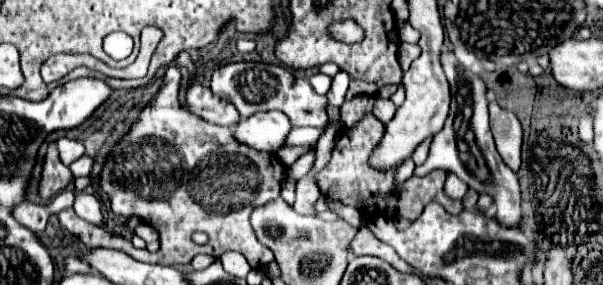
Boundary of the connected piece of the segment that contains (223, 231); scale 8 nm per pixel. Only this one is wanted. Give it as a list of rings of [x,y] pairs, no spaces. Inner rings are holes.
[[[171,67],[165,71],[157,95],[151,99],[151,103],[147,103],[141,109],[137,121],[131,123],[127,135],[121,137],[121,141],[107,155],[99,177],[99,185],[109,195],[111,211],[123,217],[137,215],[141,221],[157,229],[161,249],[153,255],[153,259],[159,265],[185,265],[197,253],[221,257],[225,251],[239,251],[245,255],[253,269],[265,267],[269,261],[273,261],[273,253],[271,249],[257,241],[249,225],[249,215],[255,207],[265,205],[267,201],[279,197],[285,167],[279,163],[275,153],[261,153],[237,143],[229,127],[207,123],[197,115],[189,113],[187,109],[181,109],[177,99],[179,81],[181,81],[179,69]],[[193,231],[205,231],[209,235],[209,243],[205,247],[193,245],[191,241]]]

